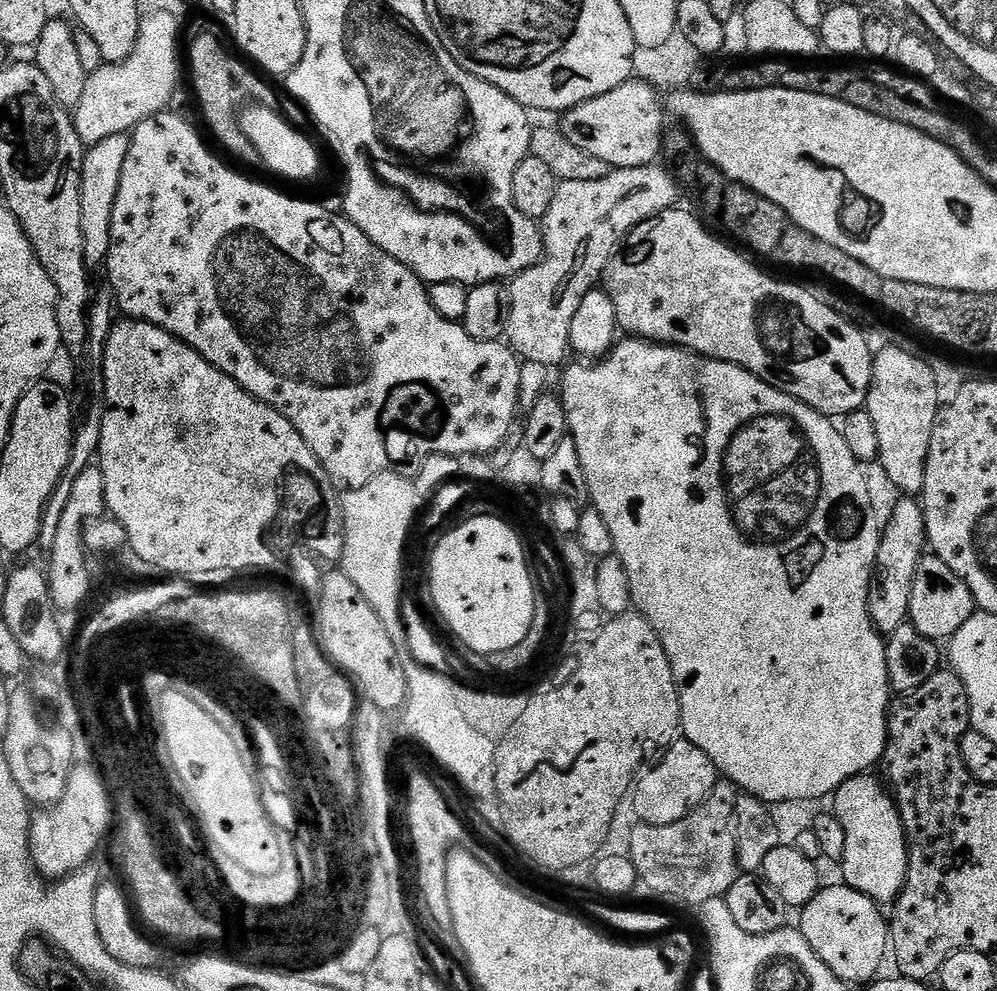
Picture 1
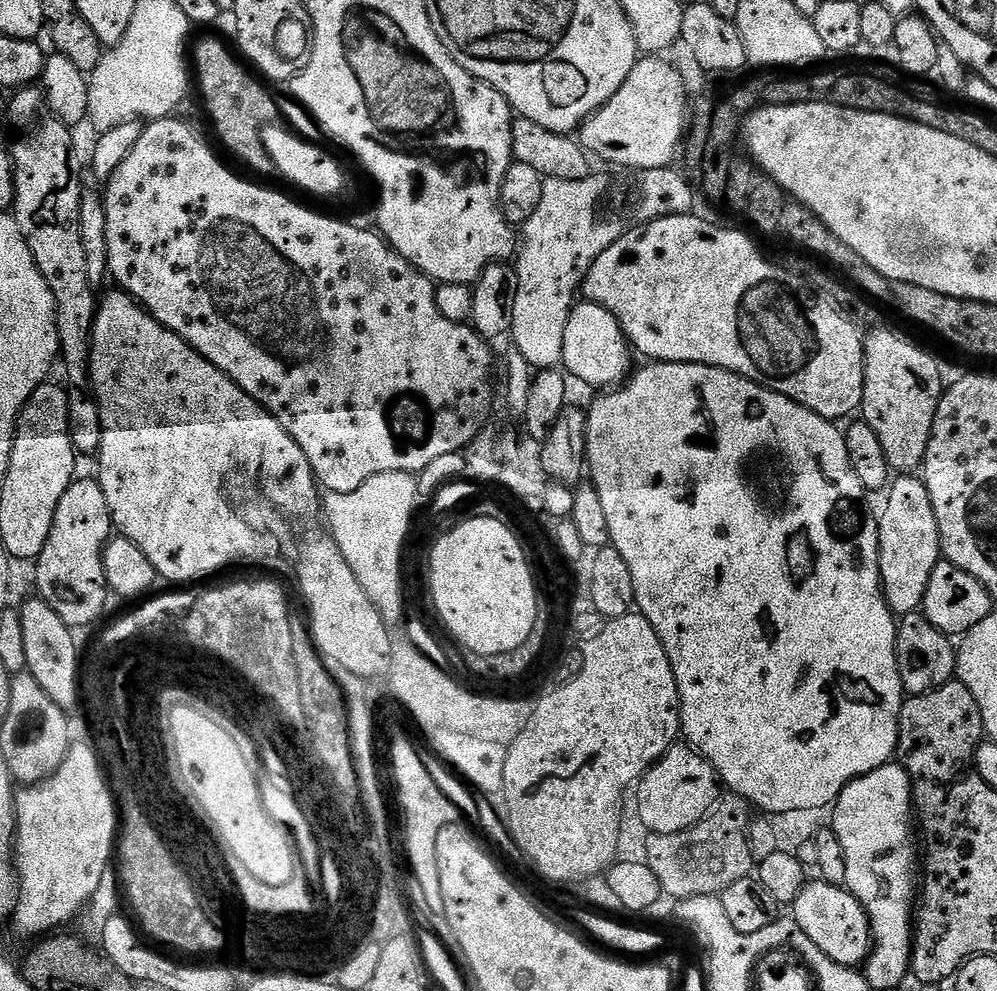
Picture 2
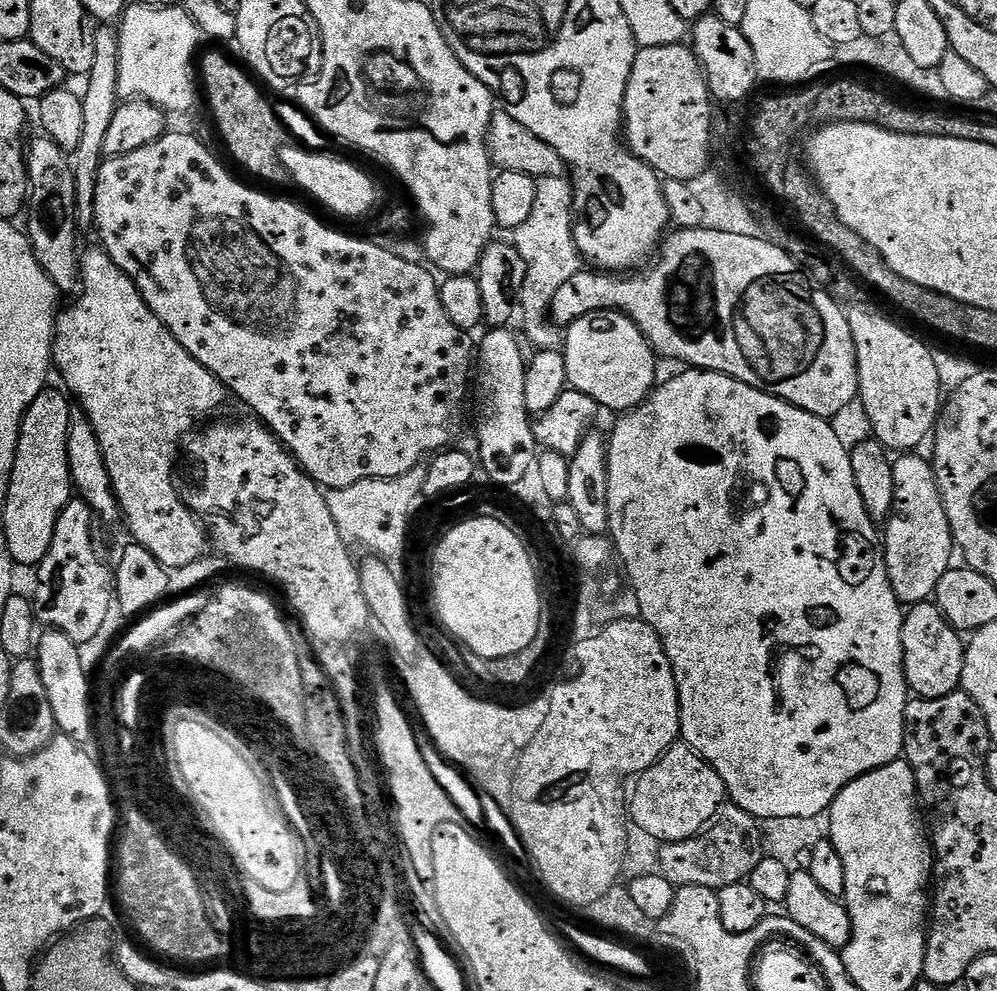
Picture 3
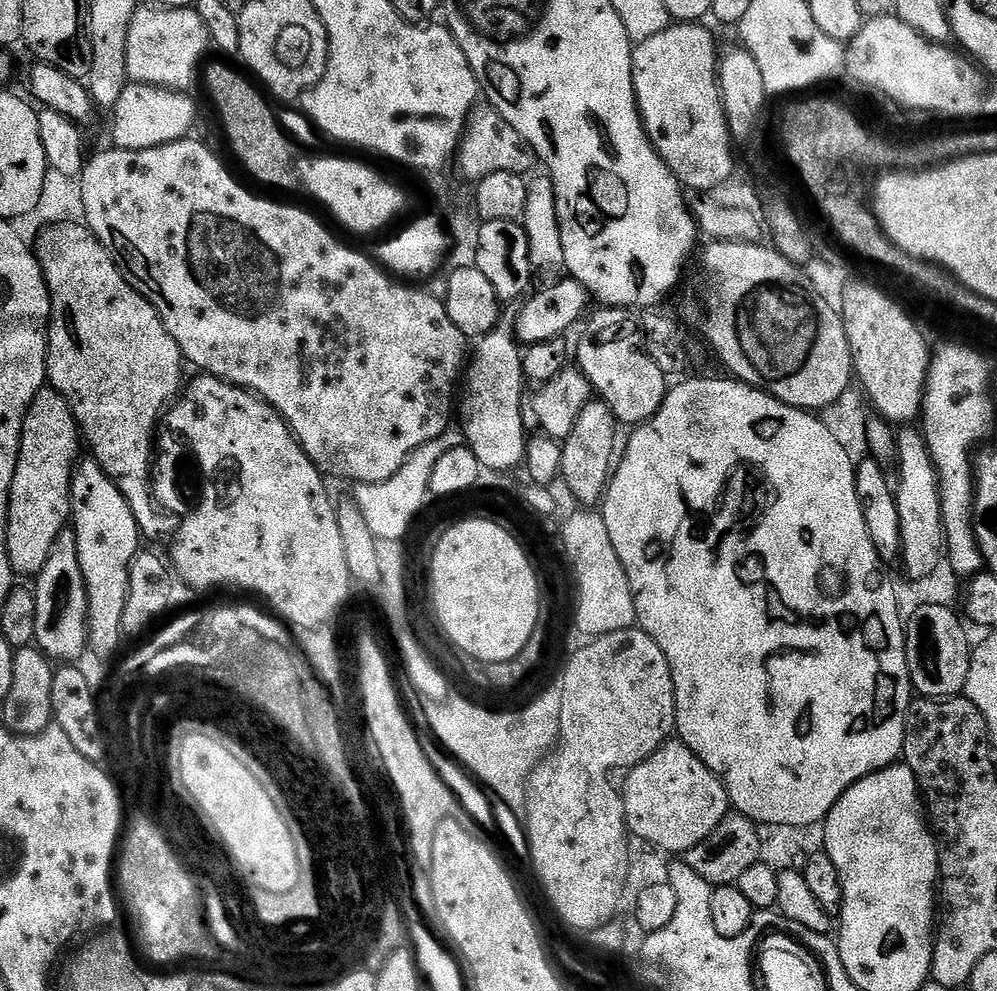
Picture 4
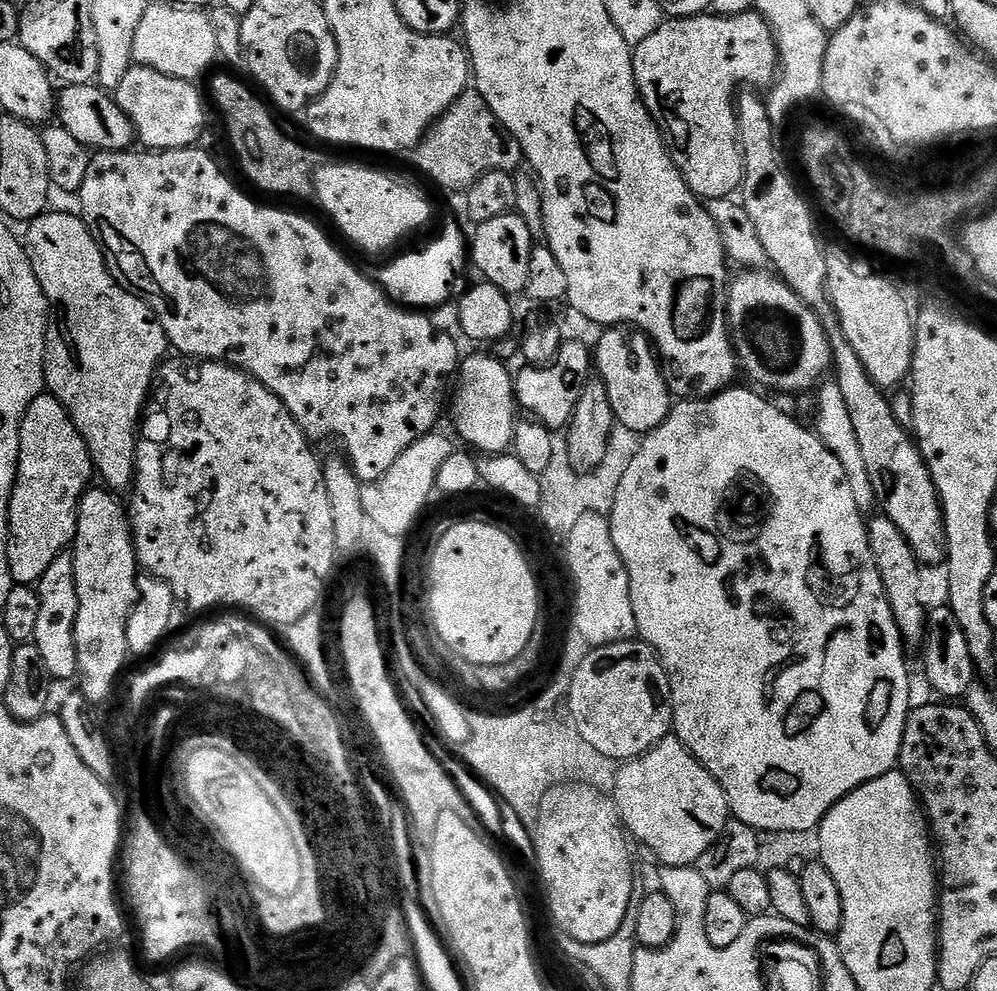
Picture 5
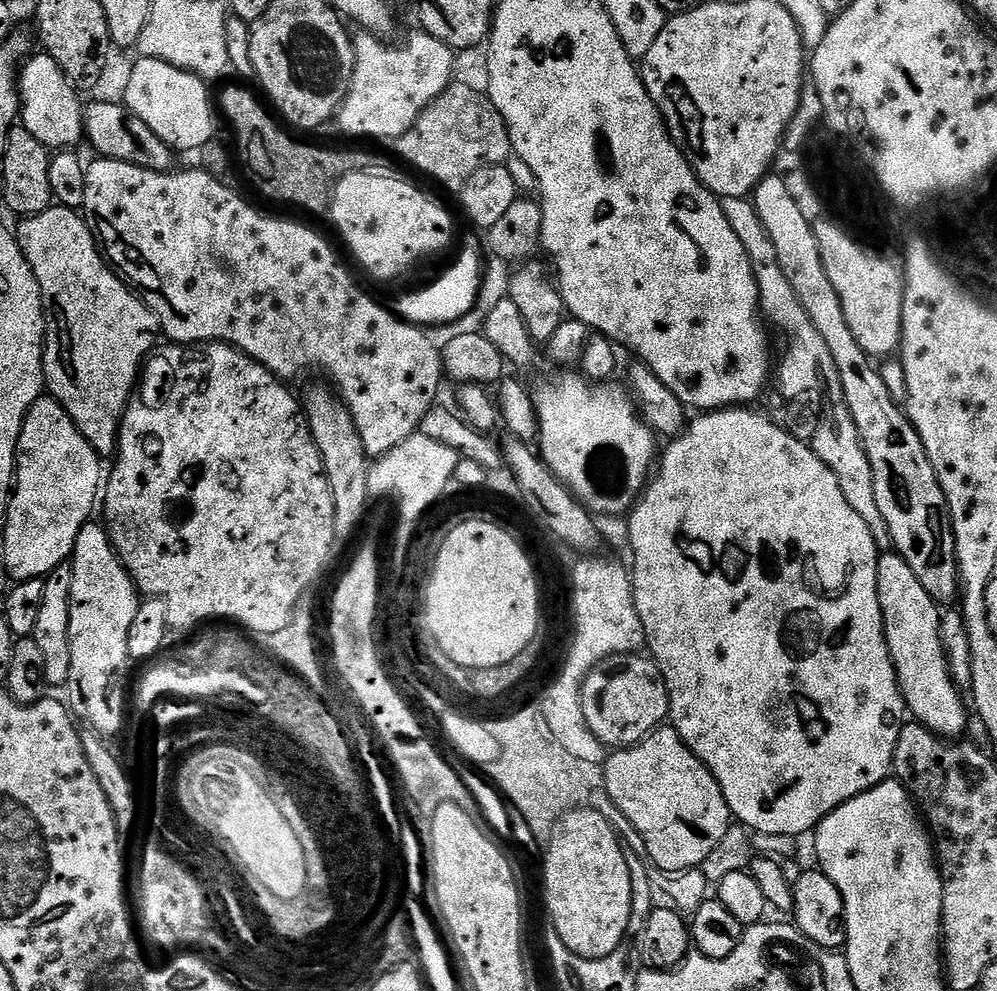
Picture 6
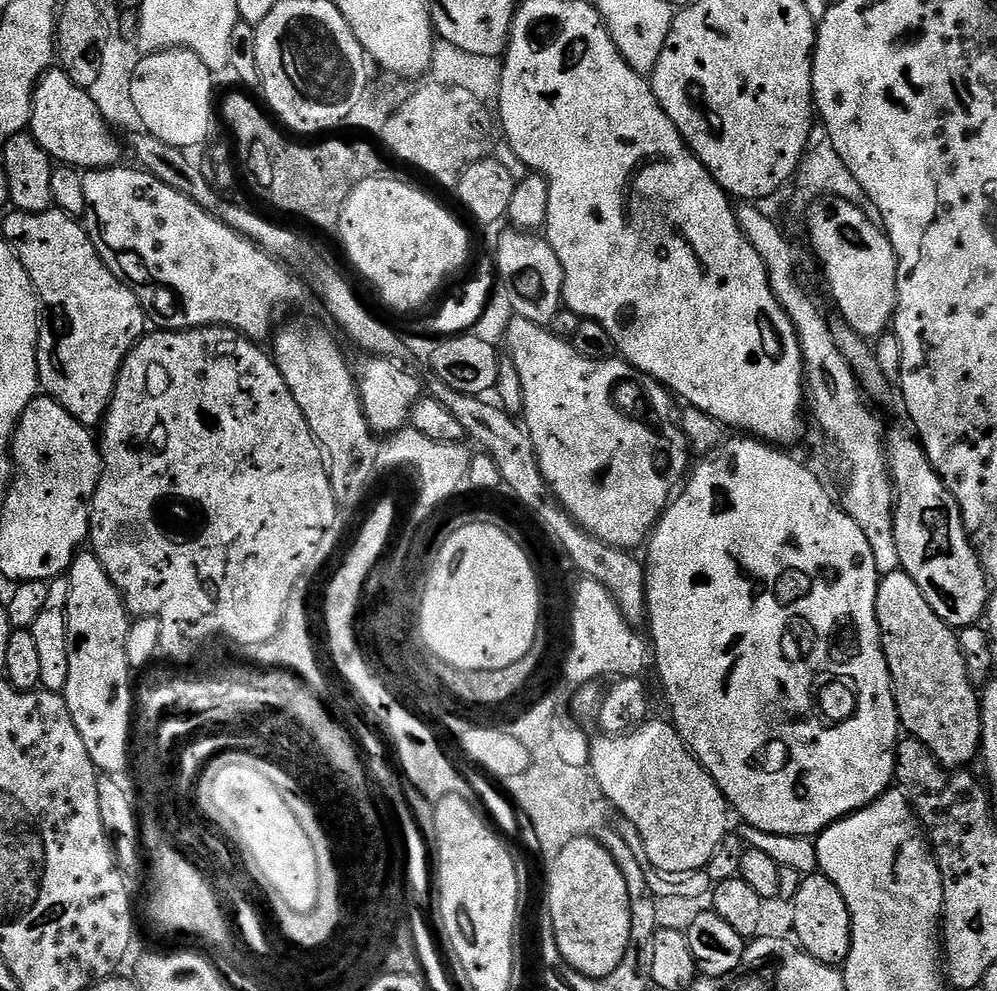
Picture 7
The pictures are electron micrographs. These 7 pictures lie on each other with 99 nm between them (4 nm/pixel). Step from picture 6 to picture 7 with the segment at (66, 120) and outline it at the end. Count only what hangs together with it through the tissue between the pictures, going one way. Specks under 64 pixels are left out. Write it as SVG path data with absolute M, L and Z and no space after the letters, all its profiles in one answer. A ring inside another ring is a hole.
M49 70L44 73L36 86L32 96L32 118L30 121L30 135L39 142L42 150L46 150L53 161L61 165L81 170L95 170L98 168L115 168L121 163L120 140L115 136L107 121L94 104L89 89L79 88L62 70Z

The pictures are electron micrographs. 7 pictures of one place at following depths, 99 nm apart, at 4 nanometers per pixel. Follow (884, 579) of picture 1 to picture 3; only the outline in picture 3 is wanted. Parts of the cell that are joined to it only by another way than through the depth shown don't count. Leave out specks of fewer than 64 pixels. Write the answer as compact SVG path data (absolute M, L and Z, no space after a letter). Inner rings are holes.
M900 454L893 459L894 506L882 528L884 565L890 586L904 606L931 601L938 582L954 564L952 531L938 490L937 469L916 455L920 454Z

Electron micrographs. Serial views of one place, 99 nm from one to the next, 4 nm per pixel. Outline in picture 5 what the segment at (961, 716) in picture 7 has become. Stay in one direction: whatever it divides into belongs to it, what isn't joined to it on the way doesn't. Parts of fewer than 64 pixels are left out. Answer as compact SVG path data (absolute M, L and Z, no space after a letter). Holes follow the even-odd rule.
M883 514L876 515L871 517L873 520L867 521L868 541L872 547L874 562L880 571L886 598L890 602L905 645L923 645L926 640L926 607L924 608L923 602L920 601L920 571L922 571L920 559L914 554L906 534L902 534L902 530L894 526L892 519Z

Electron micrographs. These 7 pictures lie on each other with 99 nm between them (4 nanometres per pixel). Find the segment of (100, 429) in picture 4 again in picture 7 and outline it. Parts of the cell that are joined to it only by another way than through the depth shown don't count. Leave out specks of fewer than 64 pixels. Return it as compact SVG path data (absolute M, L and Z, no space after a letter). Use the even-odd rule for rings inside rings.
M12 210L7 213L8 217L4 220L3 239L7 240L8 244L16 251L16 256L22 262L22 266L26 270L26 274L30 278L30 282L36 287L37 297L45 309L53 308L58 315L53 318L52 324L48 322L41 323L40 326L40 341L38 342L38 374L40 375L40 387L43 395L51 396L53 400L59 402L62 410L66 410L73 416L83 428L92 430L97 426L103 425L104 417L108 415L108 407L112 401L114 394L114 386L116 379L120 373L122 362L130 354L133 346L139 342L141 336L145 335L146 317L144 315L144 307L138 302L136 295L131 292L125 281L119 280L118 277L102 262L102 258L98 254L98 250L94 250L94 242L88 236L88 231L84 228L83 223L77 217L68 216L59 210L49 210L46 212L22 212Z

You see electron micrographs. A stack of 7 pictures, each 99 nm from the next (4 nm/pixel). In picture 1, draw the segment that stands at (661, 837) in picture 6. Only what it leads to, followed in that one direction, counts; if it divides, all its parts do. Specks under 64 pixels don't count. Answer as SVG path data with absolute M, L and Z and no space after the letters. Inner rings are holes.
M673 740L661 756L664 757L648 773L645 771L631 789L639 823L650 826L670 826L670 822L686 818L686 814L693 812L708 797L710 790L714 790L718 779L714 762L688 740Z

